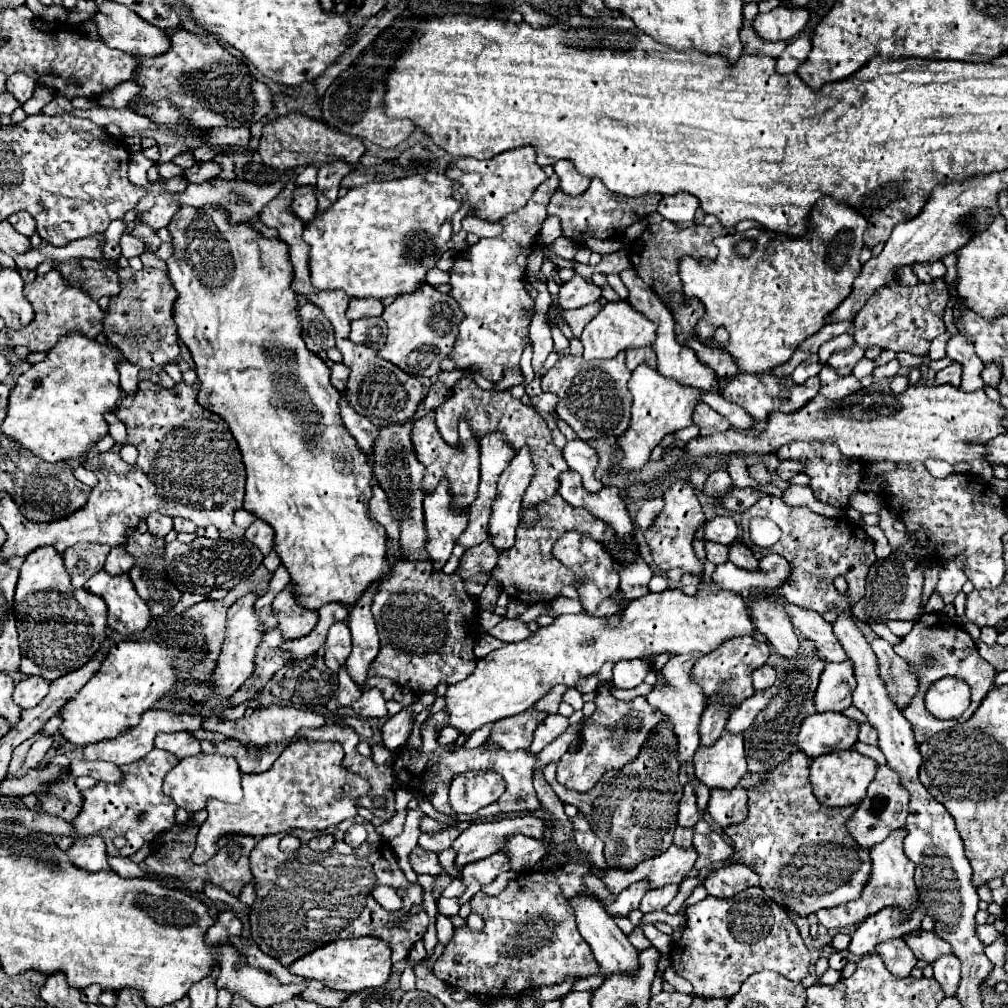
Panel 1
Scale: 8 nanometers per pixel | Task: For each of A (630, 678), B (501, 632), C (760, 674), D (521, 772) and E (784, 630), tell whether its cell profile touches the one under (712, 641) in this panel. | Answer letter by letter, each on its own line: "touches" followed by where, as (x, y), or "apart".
A: touches (633, 658)
B: touches (519, 640)
C: apart
D: touches (449, 715)
E: touches (751, 619)

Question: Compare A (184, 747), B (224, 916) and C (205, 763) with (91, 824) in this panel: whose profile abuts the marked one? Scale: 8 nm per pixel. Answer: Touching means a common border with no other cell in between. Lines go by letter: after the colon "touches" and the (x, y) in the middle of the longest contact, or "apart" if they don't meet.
A: touches (168, 751)
B: apart
C: touches (162, 784)

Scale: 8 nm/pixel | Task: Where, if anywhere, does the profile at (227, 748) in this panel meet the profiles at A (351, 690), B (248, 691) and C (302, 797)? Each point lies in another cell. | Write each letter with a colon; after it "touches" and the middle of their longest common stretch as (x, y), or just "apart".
A: apart
B: apart
C: touches (271, 765)

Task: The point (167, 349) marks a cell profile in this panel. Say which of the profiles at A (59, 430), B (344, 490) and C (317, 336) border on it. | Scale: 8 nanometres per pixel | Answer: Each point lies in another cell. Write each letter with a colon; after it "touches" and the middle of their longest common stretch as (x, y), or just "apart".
A: touches (118, 348)
B: touches (173, 304)
C: apart

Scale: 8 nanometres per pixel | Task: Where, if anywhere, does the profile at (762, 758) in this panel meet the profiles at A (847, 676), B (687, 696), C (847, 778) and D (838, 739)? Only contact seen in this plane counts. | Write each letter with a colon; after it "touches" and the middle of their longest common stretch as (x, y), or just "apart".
A: touches (817, 687)
B: apart
C: apart
D: touches (799, 728)

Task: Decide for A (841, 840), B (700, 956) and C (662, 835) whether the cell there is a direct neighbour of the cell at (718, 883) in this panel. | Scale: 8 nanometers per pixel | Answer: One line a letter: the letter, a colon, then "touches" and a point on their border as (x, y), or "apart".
A: touches (748, 867)
B: touches (721, 897)
C: apart

